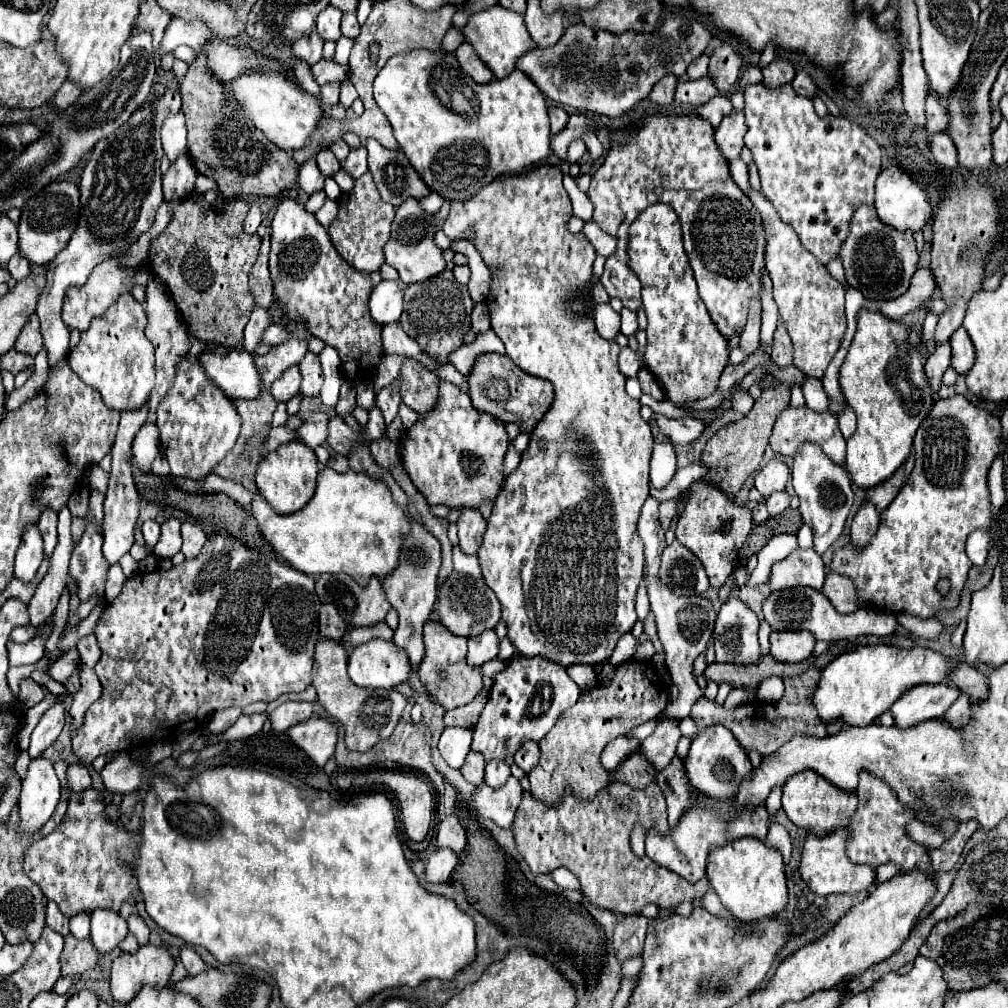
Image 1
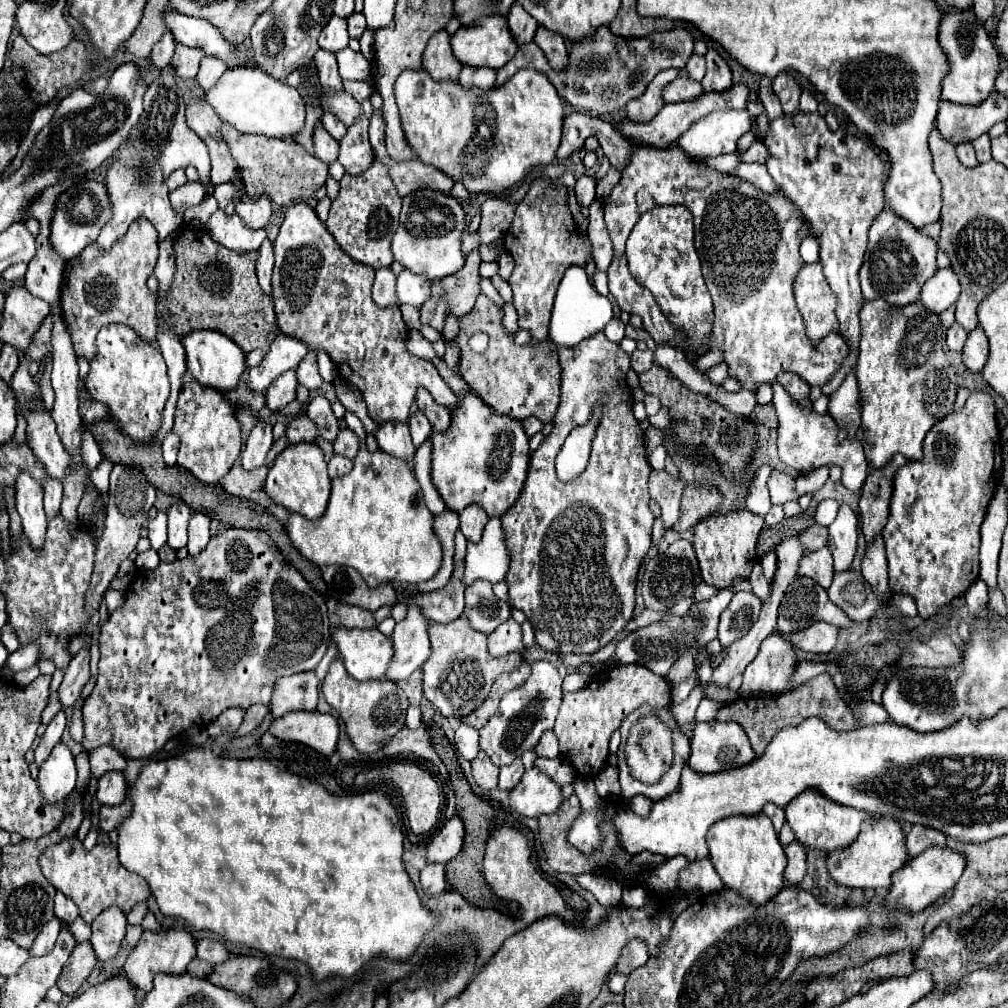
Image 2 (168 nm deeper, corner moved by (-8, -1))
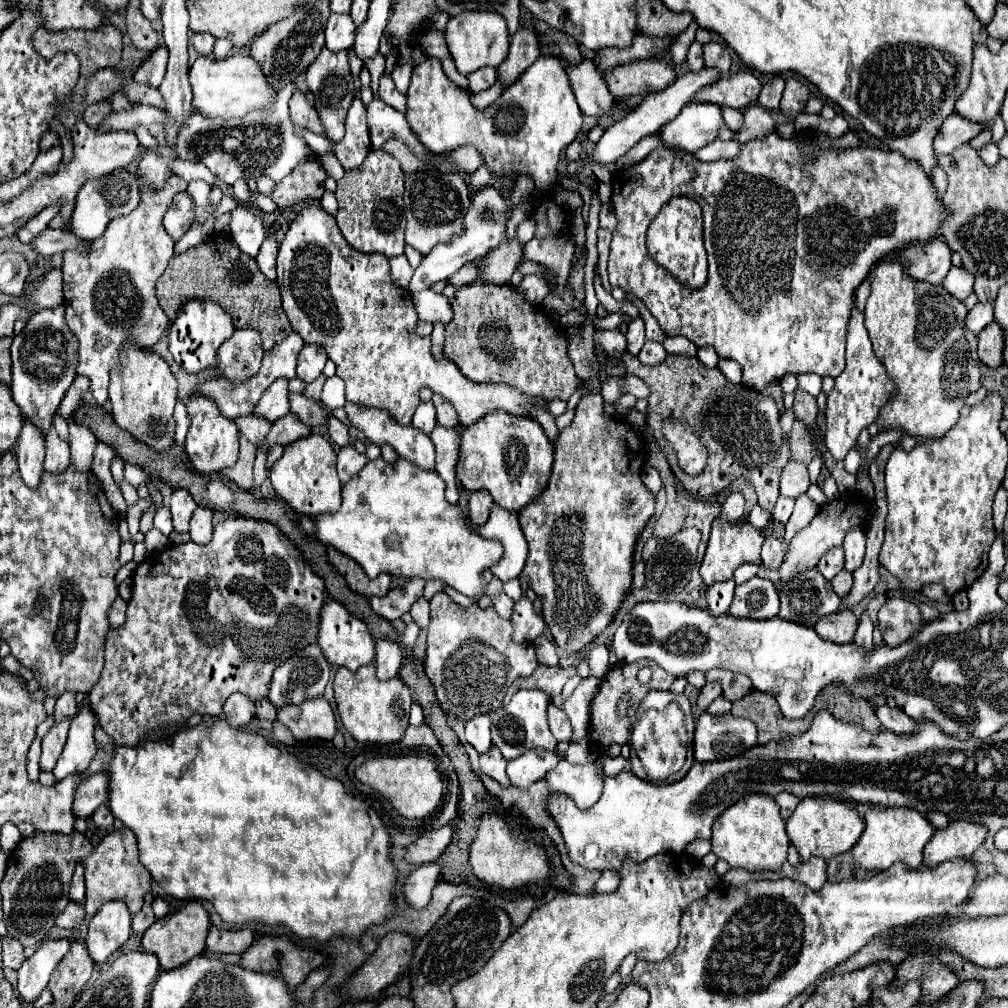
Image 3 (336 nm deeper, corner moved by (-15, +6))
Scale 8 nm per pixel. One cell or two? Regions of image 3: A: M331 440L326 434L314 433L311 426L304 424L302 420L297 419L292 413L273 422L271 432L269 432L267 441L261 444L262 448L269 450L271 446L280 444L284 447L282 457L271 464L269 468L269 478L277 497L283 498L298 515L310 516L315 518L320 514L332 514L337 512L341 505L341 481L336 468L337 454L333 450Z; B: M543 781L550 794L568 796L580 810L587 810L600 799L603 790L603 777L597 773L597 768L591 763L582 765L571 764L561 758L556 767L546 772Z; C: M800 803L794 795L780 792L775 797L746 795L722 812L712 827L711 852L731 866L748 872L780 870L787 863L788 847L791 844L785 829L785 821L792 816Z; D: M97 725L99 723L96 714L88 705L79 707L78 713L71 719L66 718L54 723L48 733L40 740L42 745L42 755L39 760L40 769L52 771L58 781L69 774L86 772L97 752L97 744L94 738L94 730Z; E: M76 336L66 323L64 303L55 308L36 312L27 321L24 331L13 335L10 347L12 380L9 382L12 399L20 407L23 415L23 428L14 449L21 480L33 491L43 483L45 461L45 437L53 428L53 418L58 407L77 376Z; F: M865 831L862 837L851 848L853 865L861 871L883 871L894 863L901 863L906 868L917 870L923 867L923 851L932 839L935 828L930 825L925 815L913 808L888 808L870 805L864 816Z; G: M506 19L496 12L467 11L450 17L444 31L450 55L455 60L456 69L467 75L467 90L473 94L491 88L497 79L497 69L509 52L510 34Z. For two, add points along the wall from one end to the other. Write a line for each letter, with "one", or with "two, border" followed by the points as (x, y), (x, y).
A: two, border (311, 431), (308, 435), (292, 441), (285, 447)
B: one
C: two, border (775, 797), (774, 800), (779, 808), (779, 815), (785, 820)
D: two, border (71, 719), (61, 754), (51, 770)
E: two, border (24, 420), (28, 420), (44, 437)
F: one
G: two, border (496, 69), (493, 66), (484, 66), (467, 75)

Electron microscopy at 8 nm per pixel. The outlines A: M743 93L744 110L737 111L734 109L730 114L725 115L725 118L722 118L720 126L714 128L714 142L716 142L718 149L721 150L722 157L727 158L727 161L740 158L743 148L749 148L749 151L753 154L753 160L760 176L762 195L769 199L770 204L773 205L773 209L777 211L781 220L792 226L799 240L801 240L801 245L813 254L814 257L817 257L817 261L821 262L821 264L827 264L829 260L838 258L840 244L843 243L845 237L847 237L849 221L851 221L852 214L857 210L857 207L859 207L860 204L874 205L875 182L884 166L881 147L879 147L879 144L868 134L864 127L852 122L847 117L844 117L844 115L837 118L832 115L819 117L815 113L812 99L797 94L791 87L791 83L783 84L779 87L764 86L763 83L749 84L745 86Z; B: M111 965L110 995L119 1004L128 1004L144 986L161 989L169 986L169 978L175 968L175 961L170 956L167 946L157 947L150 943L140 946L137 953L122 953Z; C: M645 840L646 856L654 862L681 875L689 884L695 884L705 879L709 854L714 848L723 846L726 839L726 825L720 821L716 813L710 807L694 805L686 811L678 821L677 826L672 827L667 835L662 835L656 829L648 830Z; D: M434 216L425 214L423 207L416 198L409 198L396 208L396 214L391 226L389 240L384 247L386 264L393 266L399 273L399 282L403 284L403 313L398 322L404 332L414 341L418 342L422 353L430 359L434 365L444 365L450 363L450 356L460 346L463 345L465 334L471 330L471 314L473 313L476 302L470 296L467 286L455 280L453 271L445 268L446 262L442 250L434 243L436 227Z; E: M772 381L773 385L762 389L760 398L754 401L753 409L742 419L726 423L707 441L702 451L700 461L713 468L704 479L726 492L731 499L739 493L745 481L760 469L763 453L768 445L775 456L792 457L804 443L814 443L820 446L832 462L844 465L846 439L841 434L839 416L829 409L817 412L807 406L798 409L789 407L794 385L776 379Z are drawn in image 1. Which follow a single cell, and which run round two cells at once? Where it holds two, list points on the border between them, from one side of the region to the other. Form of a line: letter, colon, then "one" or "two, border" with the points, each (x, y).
A: two, border (743, 111), (747, 127), (743, 134), (745, 146)
B: one
C: one
D: two, border (446, 269), (422, 281), (408, 283), (403, 286)
E: two, border (788, 407), (774, 419), (768, 444)

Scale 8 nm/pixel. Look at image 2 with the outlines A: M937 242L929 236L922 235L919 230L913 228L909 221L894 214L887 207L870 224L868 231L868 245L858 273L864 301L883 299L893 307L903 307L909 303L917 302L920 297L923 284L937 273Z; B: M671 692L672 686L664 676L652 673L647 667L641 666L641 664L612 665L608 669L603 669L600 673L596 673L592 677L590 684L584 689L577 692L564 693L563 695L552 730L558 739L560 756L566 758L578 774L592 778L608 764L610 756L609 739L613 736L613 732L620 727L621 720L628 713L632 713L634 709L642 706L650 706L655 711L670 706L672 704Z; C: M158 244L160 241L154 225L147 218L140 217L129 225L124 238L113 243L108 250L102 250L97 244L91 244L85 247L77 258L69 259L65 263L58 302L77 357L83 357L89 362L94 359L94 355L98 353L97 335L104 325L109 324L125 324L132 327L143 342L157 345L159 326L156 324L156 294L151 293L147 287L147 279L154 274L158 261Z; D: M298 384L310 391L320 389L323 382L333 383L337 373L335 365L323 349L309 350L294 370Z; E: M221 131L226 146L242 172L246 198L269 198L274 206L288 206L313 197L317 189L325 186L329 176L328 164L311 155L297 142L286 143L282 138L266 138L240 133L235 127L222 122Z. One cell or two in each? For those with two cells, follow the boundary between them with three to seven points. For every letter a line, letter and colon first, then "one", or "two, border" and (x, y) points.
A: one
B: one
C: one
D: two, border (312, 350), (316, 355), (318, 374), (324, 381)
E: one

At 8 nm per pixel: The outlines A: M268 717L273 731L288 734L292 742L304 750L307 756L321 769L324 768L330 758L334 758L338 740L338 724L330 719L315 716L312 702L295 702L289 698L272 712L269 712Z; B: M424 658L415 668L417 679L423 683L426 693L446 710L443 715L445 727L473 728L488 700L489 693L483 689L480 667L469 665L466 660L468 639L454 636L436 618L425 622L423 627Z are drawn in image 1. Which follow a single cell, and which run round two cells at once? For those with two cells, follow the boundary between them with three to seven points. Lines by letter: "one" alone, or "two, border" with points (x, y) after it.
A: two, border (314, 715), (296, 723), (285, 732)
B: two, border (482, 689), (466, 703), (446, 711)

